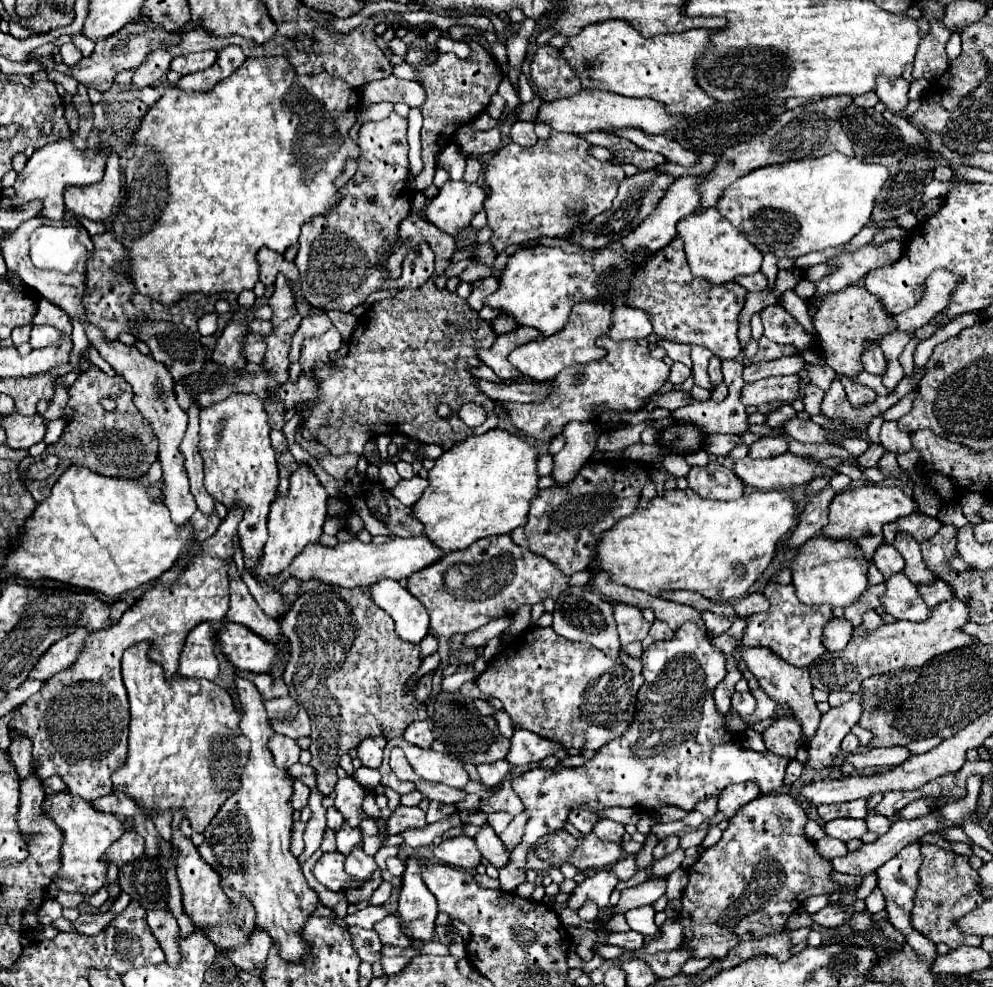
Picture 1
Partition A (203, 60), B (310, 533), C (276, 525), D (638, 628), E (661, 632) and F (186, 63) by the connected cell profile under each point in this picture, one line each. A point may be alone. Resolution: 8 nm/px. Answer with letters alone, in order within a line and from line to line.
A F
B C
D
E

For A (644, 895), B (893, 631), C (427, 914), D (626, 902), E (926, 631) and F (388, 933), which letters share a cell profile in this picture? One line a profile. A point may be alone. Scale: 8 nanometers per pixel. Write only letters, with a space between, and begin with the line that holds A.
A D
B E
C
F

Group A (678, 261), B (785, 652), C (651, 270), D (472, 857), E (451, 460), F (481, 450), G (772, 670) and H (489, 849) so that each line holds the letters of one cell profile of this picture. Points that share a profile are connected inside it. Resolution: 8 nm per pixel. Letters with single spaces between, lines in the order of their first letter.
A C
B
D
E F
G
H

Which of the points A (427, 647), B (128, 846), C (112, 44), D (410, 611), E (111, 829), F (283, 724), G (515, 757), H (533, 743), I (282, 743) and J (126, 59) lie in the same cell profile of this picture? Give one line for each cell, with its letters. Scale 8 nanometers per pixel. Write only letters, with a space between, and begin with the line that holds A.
A
B
C J
D
E
F
G H
I

